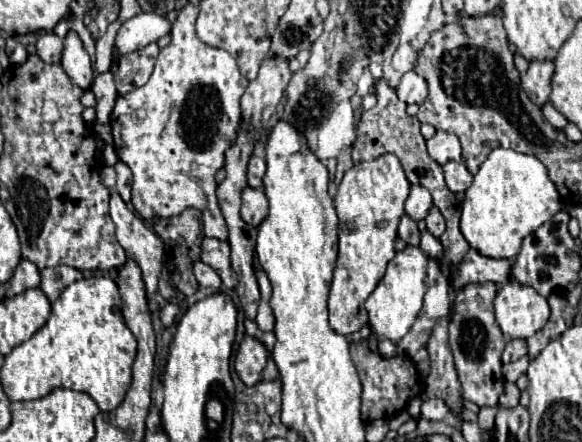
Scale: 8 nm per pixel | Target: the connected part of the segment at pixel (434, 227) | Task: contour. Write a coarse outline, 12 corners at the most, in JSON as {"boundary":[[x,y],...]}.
{"boundary":[[436,207],[430,209],[426,225],[436,239],[440,239],[446,225]]}

